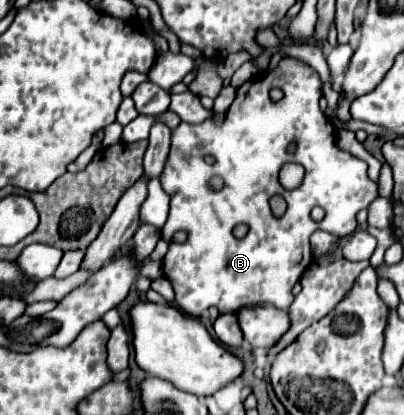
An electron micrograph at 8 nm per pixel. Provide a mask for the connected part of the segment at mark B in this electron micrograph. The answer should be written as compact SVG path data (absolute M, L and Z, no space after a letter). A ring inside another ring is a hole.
M283 57L279 67L263 77L245 81L236 90L235 101L227 109L225 123L217 125L211 119L199 125L181 123L173 129L171 153L167 165L161 173L161 185L171 197L171 211L161 237L169 239L169 251L163 259L163 273L173 283L175 301L187 313L201 317L211 305L223 311L237 311L239 307L251 305L273 305L277 309L287 309L293 303L291 289L301 279L307 265L313 261L309 237L313 231L323 229L337 237L349 237L357 229L357 213L379 197L377 185L367 177L367 163L355 155L337 147L335 127L329 117L321 115L319 109L321 83L319 75L299 59ZM279 87L283 91L281 101L271 101L269 91ZM289 145L295 145L295 151L289 153ZM205 155L215 159L213 165L205 163ZM285 163L301 163L305 167L305 179L301 187L287 191L279 185L279 169ZM211 177L223 177L225 185L221 191L209 189ZM283 195L287 201L287 211L281 217L273 217L269 209L269 197ZM321 207L325 217L321 223L311 219L311 209ZM239 223L249 227L243 239L235 239L231 229ZM177 231L187 233L185 243L175 243L173 235Z

